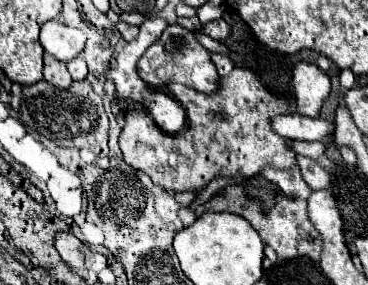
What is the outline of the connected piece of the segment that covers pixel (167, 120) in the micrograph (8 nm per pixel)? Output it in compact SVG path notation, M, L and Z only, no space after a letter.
M148 18L148 20L140 26L138 38L132 40L132 42L128 42L128 44L122 48L122 52L116 56L116 66L108 70L108 78L116 84L116 94L118 94L120 98L124 98L124 100L128 100L130 104L138 106L140 110L144 110L146 114L150 114L152 120L154 120L162 130L166 130L168 134L174 134L174 132L184 130L184 124L186 124L186 114L184 114L182 106L180 106L174 98L170 98L168 94L162 94L162 92L156 92L156 90L148 88L148 84L146 84L144 80L140 80L138 70L136 70L136 64L138 64L140 56L146 52L148 46L152 46L152 44L160 38L160 34L162 34L162 30L164 30L166 26L168 26L168 22L166 22L164 18Z

